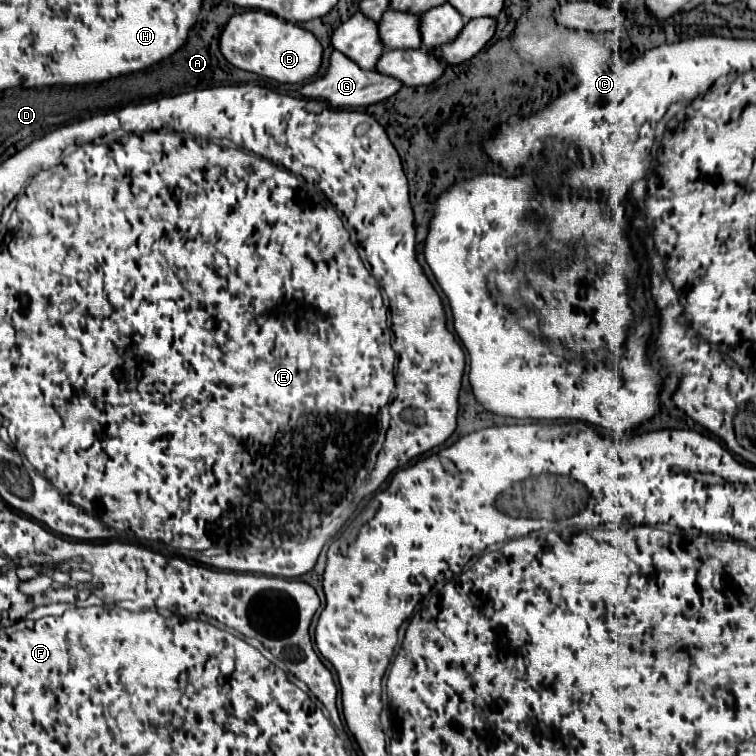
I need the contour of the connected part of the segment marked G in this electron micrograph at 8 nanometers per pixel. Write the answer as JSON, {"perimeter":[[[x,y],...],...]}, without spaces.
{"perimeter":[[[337,50],[329,58],[329,66],[325,72],[325,78],[317,78],[303,88],[299,88],[299,94],[303,98],[313,98],[313,100],[325,100],[329,108],[357,108],[357,106],[369,106],[373,102],[381,102],[389,98],[389,94],[395,94],[401,88],[399,82],[393,82],[393,78],[385,78],[377,74],[375,70],[367,72],[361,70],[359,66],[353,66],[349,58],[343,54],[337,54]]]}

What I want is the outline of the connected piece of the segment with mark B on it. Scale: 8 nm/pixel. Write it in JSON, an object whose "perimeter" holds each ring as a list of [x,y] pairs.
{"perimeter":[[[261,10],[231,16],[219,36],[219,52],[231,66],[277,80],[281,84],[297,84],[315,76],[323,56],[323,48],[311,32]]]}

